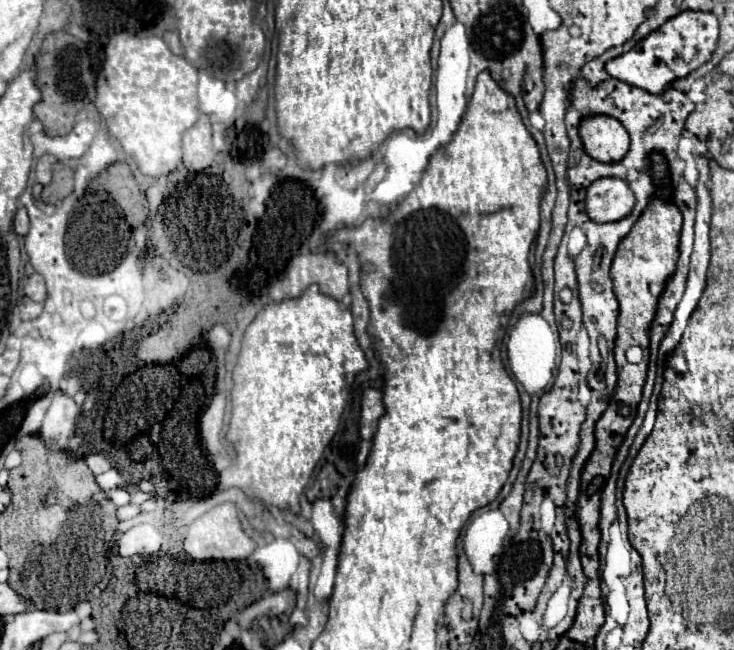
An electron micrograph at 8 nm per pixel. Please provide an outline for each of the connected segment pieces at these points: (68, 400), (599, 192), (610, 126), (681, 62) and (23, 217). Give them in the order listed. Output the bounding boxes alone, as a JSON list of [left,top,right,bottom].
[[40,390,80,450],[586,178,636,222],[580,116,630,162],[606,10,718,96],[14,206,30,236]]

